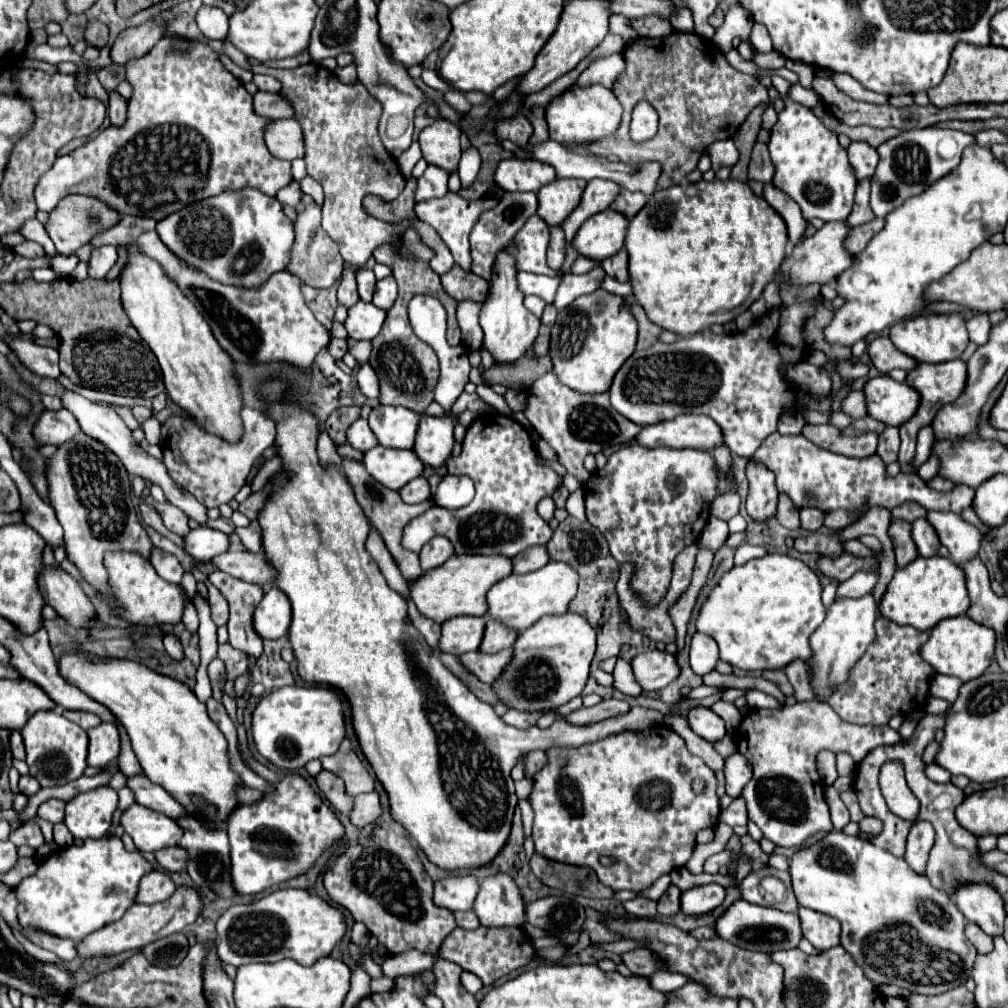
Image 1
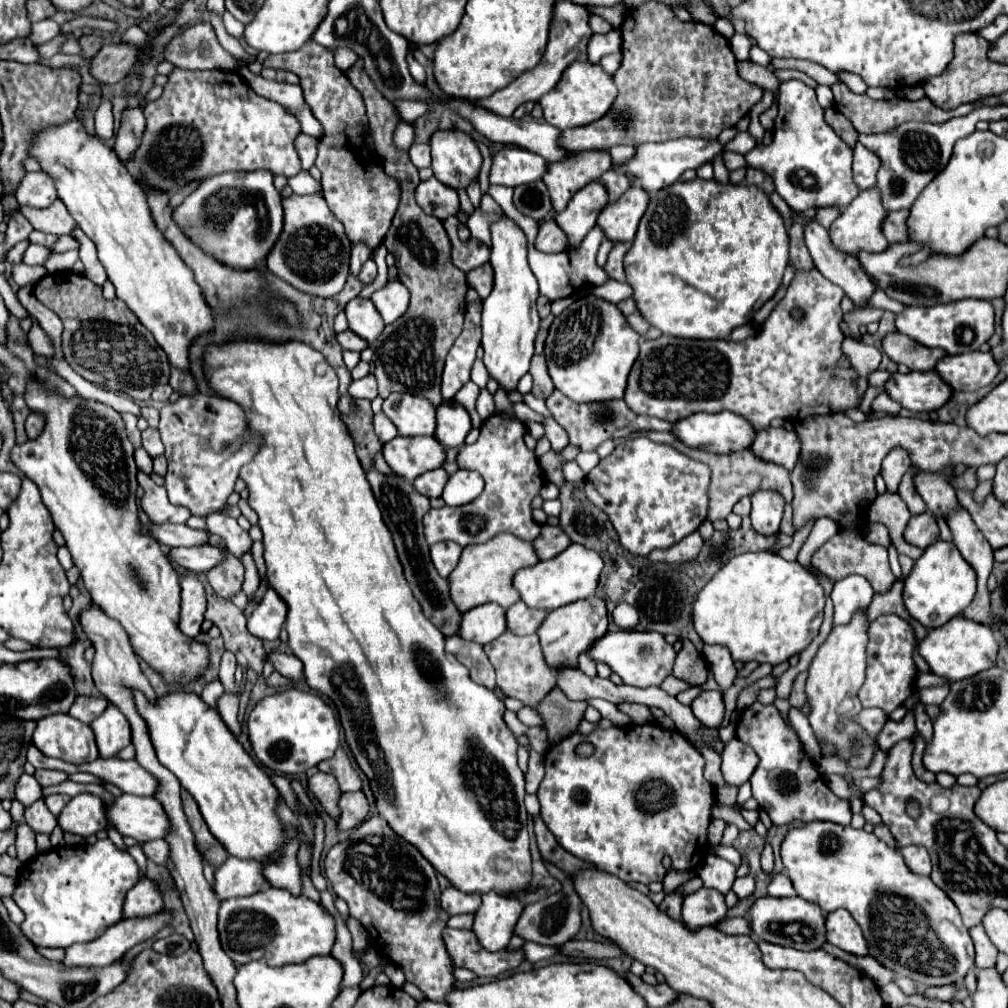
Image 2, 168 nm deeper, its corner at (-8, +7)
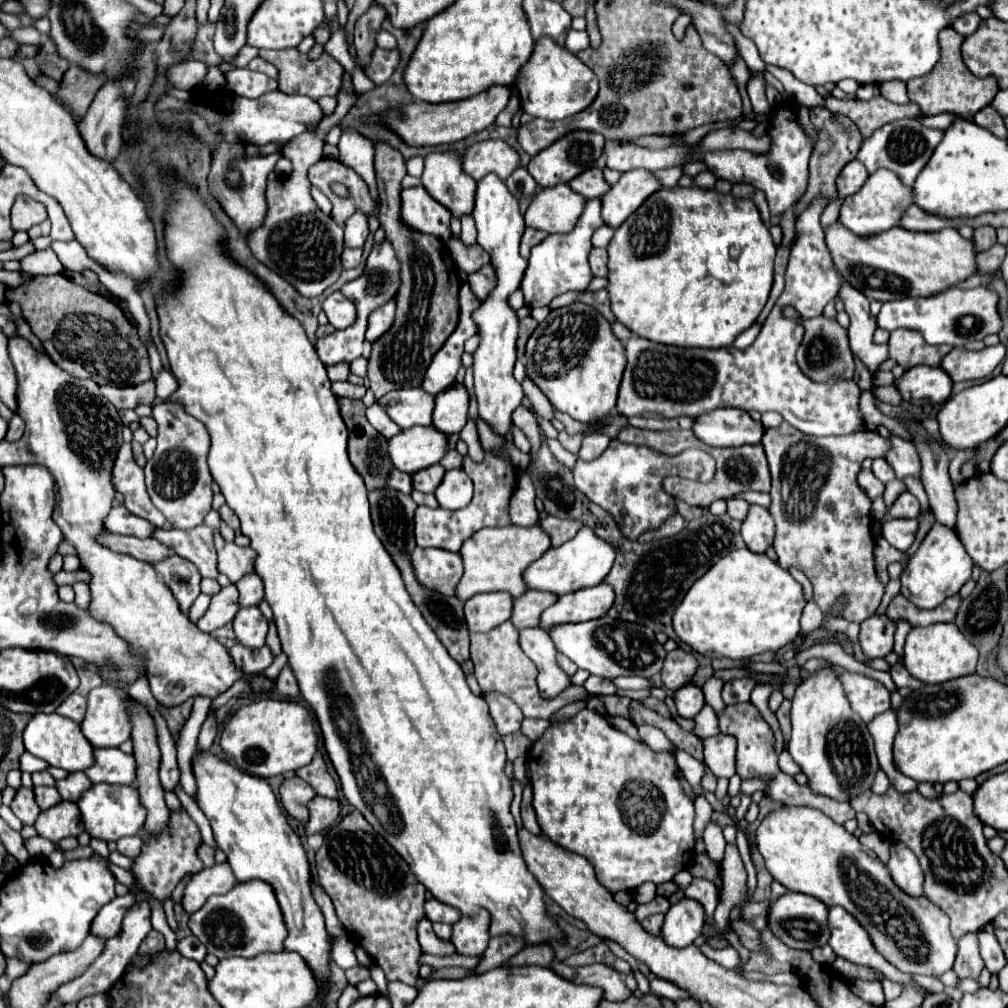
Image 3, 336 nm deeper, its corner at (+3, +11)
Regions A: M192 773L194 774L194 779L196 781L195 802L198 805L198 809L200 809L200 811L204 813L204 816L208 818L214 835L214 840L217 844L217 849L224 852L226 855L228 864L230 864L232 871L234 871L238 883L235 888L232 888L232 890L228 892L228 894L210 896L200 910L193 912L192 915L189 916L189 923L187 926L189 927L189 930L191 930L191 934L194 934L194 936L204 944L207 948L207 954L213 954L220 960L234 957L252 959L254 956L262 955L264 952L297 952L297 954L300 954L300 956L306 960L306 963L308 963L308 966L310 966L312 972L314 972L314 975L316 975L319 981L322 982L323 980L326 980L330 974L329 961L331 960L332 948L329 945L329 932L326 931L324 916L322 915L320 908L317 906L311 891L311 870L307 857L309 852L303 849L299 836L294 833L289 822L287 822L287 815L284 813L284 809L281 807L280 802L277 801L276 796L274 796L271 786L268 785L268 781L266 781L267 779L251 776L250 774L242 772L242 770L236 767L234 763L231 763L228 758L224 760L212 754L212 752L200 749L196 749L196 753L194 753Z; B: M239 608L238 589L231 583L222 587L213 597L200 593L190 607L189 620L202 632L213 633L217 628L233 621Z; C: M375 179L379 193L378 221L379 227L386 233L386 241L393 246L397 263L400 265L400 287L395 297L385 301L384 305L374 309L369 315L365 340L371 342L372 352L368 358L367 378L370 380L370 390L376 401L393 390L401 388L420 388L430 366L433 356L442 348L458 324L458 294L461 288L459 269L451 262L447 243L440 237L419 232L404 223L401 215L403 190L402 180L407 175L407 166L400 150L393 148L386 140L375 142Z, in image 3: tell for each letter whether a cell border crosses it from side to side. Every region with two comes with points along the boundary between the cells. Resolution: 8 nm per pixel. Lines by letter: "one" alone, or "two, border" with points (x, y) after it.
A: two, border (238, 883), (262, 879), (271, 887), (287, 930), (283, 940), (285, 950)
B: two, border (211, 597), (204, 613), (196, 623)
C: two, border (394, 298), (396, 308), (393, 320), (387, 330), (372, 343)

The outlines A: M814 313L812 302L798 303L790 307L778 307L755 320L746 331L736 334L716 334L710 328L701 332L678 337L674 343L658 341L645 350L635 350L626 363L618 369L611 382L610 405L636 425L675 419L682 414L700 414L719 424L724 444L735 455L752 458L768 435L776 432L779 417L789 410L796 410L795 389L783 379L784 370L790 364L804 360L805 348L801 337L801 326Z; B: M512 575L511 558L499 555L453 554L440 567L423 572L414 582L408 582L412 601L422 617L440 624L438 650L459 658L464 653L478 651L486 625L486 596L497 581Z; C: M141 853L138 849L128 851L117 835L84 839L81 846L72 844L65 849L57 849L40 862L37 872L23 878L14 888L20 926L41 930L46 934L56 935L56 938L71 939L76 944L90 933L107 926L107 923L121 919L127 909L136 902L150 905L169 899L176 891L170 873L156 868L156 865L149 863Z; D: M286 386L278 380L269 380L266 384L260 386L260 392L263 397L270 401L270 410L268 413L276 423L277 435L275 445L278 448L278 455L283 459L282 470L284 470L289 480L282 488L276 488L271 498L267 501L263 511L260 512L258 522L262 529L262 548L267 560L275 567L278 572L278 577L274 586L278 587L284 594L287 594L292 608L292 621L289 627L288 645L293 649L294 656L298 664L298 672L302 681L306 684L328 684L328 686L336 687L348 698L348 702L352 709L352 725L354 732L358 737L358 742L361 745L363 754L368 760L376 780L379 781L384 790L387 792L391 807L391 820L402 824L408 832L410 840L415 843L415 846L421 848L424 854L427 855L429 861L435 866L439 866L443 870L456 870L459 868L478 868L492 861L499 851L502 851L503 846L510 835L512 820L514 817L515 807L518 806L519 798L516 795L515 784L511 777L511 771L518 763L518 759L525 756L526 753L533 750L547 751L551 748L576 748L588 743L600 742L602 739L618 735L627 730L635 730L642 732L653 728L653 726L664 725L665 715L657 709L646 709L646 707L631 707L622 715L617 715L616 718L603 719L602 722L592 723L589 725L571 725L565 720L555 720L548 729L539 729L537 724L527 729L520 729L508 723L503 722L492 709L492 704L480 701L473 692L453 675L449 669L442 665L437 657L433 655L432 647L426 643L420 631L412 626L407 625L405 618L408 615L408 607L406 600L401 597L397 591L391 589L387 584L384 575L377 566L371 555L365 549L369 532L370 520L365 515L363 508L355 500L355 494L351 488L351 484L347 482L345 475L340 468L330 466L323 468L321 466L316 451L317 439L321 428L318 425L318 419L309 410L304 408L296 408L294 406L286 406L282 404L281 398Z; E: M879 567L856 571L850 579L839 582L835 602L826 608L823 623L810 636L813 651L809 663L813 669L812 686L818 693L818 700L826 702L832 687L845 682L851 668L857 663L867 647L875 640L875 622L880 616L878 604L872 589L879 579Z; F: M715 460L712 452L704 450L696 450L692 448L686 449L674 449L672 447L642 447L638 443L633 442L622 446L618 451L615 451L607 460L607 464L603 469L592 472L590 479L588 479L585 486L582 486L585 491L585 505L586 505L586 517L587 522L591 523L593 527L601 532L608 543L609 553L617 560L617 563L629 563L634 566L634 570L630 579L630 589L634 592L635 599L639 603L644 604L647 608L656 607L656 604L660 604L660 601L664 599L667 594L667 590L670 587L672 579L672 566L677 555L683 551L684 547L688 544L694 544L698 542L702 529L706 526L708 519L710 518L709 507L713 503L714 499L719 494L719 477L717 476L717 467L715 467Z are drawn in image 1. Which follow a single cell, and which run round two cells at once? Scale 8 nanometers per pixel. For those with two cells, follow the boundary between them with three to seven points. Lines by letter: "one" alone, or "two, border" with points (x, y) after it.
A: one
B: two, border (485, 616), (453, 616), (440, 624)
C: two, border (155, 868), (139, 880), (138, 890), (135, 893), (136, 901)
D: one
E: two, border (871, 592), (869, 591), (857, 597), (843, 596), (836, 598)
F: one

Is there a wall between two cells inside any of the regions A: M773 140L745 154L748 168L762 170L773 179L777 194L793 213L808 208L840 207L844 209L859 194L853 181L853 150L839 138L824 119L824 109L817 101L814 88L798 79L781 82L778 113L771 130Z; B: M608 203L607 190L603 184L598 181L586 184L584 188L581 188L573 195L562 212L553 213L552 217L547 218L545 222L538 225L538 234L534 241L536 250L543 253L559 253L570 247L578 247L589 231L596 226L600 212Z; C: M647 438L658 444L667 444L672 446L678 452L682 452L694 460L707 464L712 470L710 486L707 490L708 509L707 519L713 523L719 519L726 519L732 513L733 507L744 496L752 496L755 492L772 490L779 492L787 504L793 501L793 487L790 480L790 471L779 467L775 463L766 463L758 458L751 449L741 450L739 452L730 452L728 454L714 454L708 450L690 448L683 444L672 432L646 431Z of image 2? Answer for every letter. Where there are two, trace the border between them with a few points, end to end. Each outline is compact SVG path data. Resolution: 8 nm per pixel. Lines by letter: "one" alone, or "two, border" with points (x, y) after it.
A: one
B: two, border (553, 217), (555, 223), (566, 236), (569, 247)
C: one

